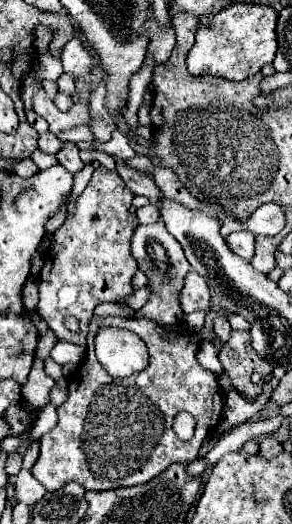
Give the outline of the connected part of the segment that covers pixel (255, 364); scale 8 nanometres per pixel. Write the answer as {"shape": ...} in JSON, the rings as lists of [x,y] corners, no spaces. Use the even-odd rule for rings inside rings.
{"shape":[[[232,332],[230,340],[222,346],[220,354],[220,364],[224,368],[224,372],[228,374],[234,390],[248,398],[248,400],[256,400],[262,392],[260,386],[252,386],[250,376],[254,372],[260,372],[262,378],[266,378],[268,374],[272,374],[272,366],[258,358],[254,354],[254,350],[250,350],[250,334],[248,332]]]}

